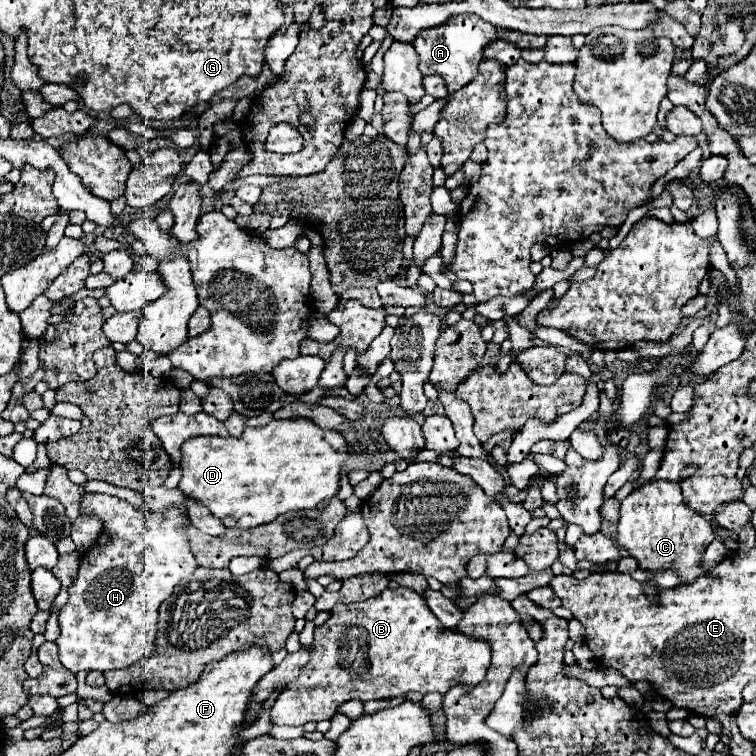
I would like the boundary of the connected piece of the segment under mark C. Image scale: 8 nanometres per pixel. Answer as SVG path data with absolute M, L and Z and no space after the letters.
M648 480L640 484L628 498L620 504L620 520L616 540L628 550L632 558L638 560L644 570L666 570L674 568L686 584L694 582L704 572L700 570L700 560L706 546L716 538L712 524L692 510L684 498L678 484L670 480Z

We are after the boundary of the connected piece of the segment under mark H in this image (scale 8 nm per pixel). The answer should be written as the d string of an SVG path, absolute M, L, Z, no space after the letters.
M94 492L82 494L80 514L102 520L102 534L100 540L82 556L78 576L68 588L68 604L60 610L58 616L60 636L56 646L60 650L60 662L74 674L82 670L106 672L116 668L130 668L140 658L152 656L160 604L172 594L180 580L188 578L198 568L186 536L188 514L180 506L170 506L162 512L142 512L126 500Z

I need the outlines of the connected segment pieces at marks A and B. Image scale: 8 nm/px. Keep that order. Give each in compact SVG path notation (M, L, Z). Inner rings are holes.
M452 16L440 26L432 26L426 30L420 30L420 34L414 38L412 46L420 56L418 68L423 75L438 74L444 78L448 92L460 90L460 86L468 84L474 76L478 76L478 64L482 60L484 48L494 42L494 40L506 40L516 44L518 48L544 48L546 36L536 36L536 34L522 34L522 32L512 32L512 30L500 30L492 28L490 24L482 22L480 18L470 18L470 16Z
M386 588L382 594L354 604L336 606L330 612L330 620L326 626L316 626L314 634L314 650L310 662L302 668L294 686L282 692L276 704L270 710L274 724L288 724L288 726L302 726L308 720L320 722L330 720L336 714L336 706L358 698L358 700L390 700L402 698L410 690L418 690L420 694L426 692L440 692L446 694L450 686L462 682L466 686L476 686L486 676L490 666L490 644L480 638L466 636L462 632L454 632L448 628L432 628L432 612L426 606L426 600L410 590L410 588Z

